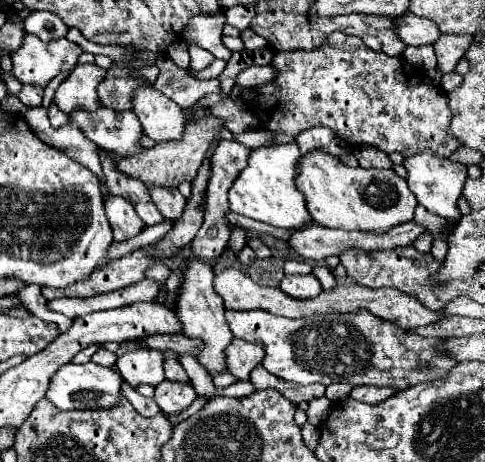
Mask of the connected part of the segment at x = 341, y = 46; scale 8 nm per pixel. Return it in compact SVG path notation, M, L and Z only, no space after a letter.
M335 31L335 33L331 33L331 35L327 37L327 41L325 41L321 47L311 49L311 51L281 51L281 53L275 53L275 57L273 57L271 63L273 63L273 67L279 71L279 75L277 75L275 81L259 87L259 93L261 93L263 97L259 97L253 113L259 117L261 129L277 131L277 137L275 137L273 143L289 143L289 141L293 141L301 131L323 125L323 127L329 127L331 131L335 131L343 141L347 141L347 143L351 143L351 145L371 145L371 147L381 149L383 153L393 153L393 151L397 151L397 153L401 153L403 157L415 155L415 153L425 151L425 149L431 149L437 157L449 157L451 151L455 151L455 149L459 147L459 141L457 141L453 135L449 135L449 121L451 121L453 113L451 113L449 107L447 107L447 93L445 93L441 87L429 87L427 83L423 83L421 73L419 73L415 67L411 67L409 63L405 63L401 57L389 57L389 55L383 55L383 53L379 53L379 51L373 51L373 49L369 49L369 47L367 47L361 39L357 39L357 37L345 35L345 33L341 33L341 31Z

